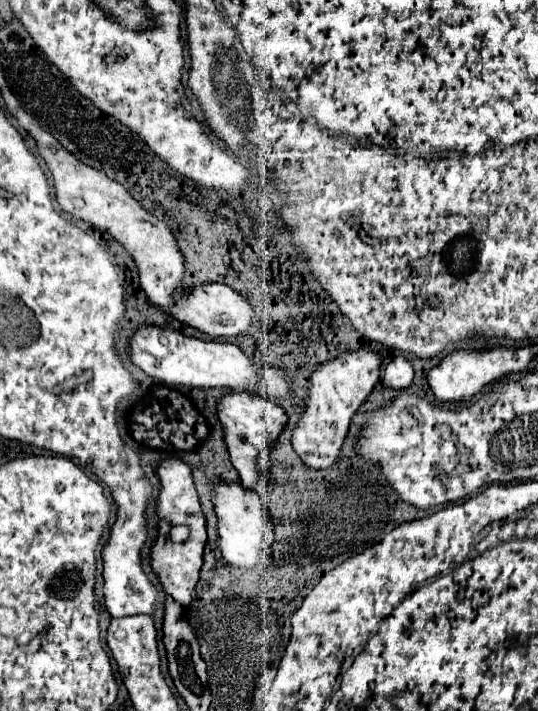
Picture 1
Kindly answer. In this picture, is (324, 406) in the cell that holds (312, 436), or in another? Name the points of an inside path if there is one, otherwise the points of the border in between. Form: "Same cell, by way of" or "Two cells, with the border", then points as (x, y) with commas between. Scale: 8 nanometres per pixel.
Same cell, by way of (319, 422)

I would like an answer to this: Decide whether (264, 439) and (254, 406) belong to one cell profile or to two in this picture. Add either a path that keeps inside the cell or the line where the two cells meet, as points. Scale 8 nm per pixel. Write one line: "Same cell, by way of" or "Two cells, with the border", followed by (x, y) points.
Same cell, by way of (253, 440)

